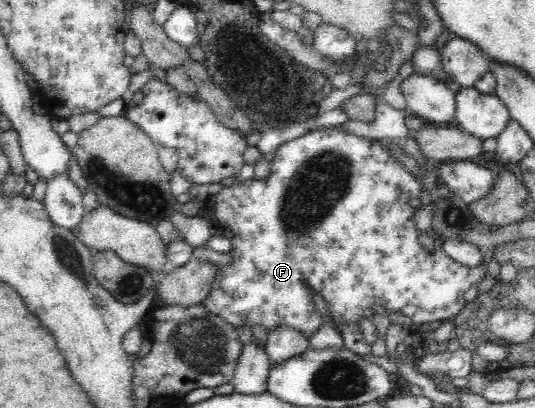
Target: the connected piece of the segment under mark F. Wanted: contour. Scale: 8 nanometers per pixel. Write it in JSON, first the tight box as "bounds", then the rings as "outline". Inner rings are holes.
{"bounds":[200,127,487,338],"outline":[[[337,127],[320,128],[320,130],[312,130],[308,134],[304,134],[296,140],[285,142],[275,150],[274,158],[270,161],[270,175],[264,179],[250,178],[246,181],[233,184],[228,188],[223,188],[213,197],[209,197],[204,201],[205,213],[210,217],[206,218],[210,223],[214,224],[217,229],[228,231],[230,233],[230,250],[227,252],[230,256],[229,264],[219,265],[215,268],[213,274],[214,280],[210,285],[210,294],[202,300],[200,304],[210,314],[219,316],[224,322],[232,325],[234,328],[252,328],[252,326],[260,326],[266,332],[280,328],[280,326],[289,326],[294,330],[302,333],[304,338],[310,338],[310,326],[306,326],[306,314],[302,314],[302,294],[310,294],[313,290],[316,295],[322,296],[335,322],[342,324],[360,324],[362,318],[372,319],[374,316],[373,306],[382,306],[389,312],[402,313],[408,316],[414,323],[436,322],[437,320],[447,320],[456,316],[456,314],[465,310],[464,296],[474,286],[478,286],[480,282],[484,282],[487,269],[484,266],[478,268],[470,268],[462,266],[455,260],[452,260],[438,244],[434,253],[428,253],[420,247],[418,243],[418,235],[415,227],[414,209],[408,205],[412,198],[421,196],[422,185],[418,178],[412,174],[408,174],[402,165],[388,153],[384,144],[378,140],[366,139],[357,132],[348,136],[345,132],[340,131]],[[284,312],[292,312],[298,318],[278,318],[284,316]]]}

